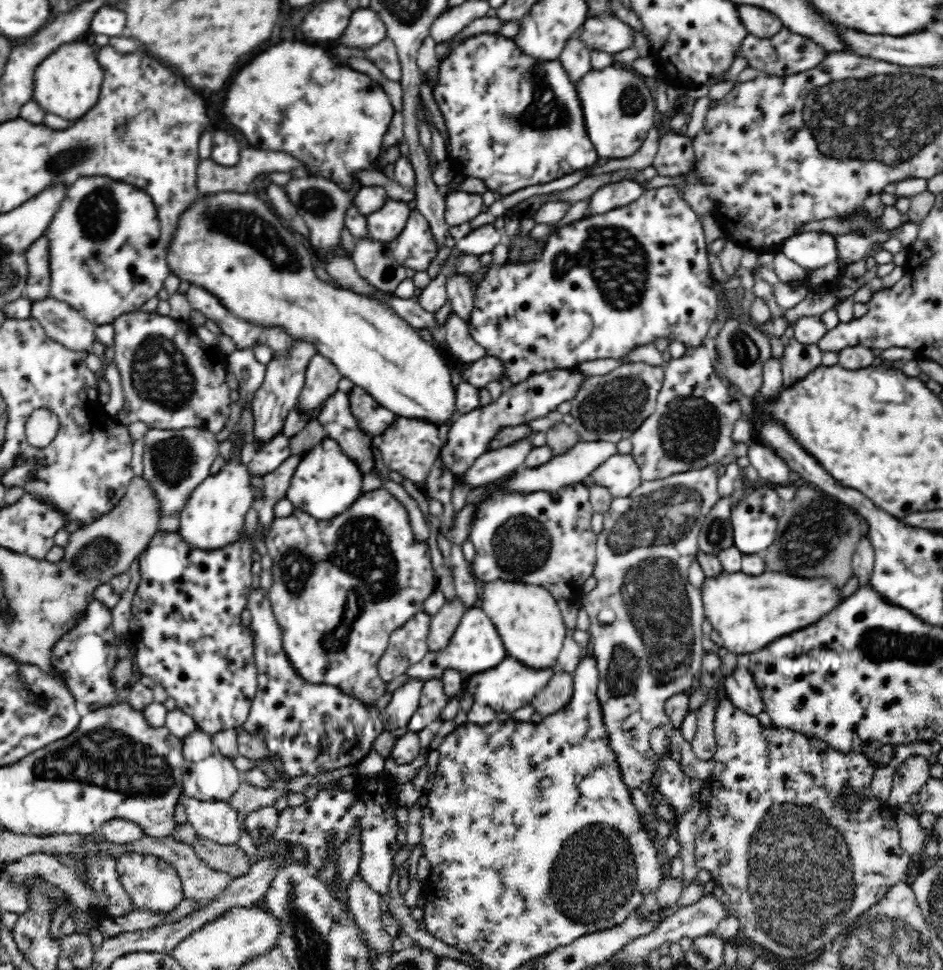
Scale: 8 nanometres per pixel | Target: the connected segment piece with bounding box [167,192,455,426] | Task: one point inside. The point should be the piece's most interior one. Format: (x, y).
(231, 244)

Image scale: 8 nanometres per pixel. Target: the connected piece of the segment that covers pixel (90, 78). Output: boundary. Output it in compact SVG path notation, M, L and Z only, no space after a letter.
M81 40L63 44L43 60L35 70L33 100L47 112L62 118L80 118L92 108L100 96L104 71L94 50Z

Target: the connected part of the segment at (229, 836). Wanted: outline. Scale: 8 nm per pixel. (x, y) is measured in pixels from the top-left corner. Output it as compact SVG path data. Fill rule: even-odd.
M190 799L188 821L200 837L219 845L236 845L243 833L240 812L228 802Z

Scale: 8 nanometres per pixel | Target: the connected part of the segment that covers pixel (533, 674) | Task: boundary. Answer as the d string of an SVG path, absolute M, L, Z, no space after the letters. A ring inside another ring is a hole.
M507 657L496 668L490 668L476 676L466 677L465 691L472 692L476 703L486 704L486 706L492 707L496 713L514 713L522 706L530 705L536 694L549 684L557 671L558 669L555 667L532 669L526 667L520 660Z

